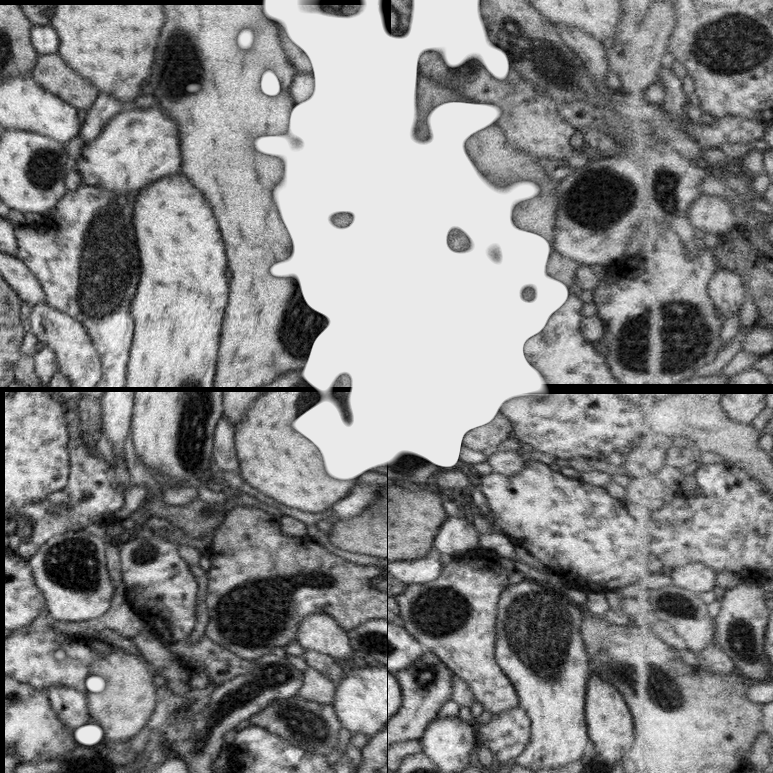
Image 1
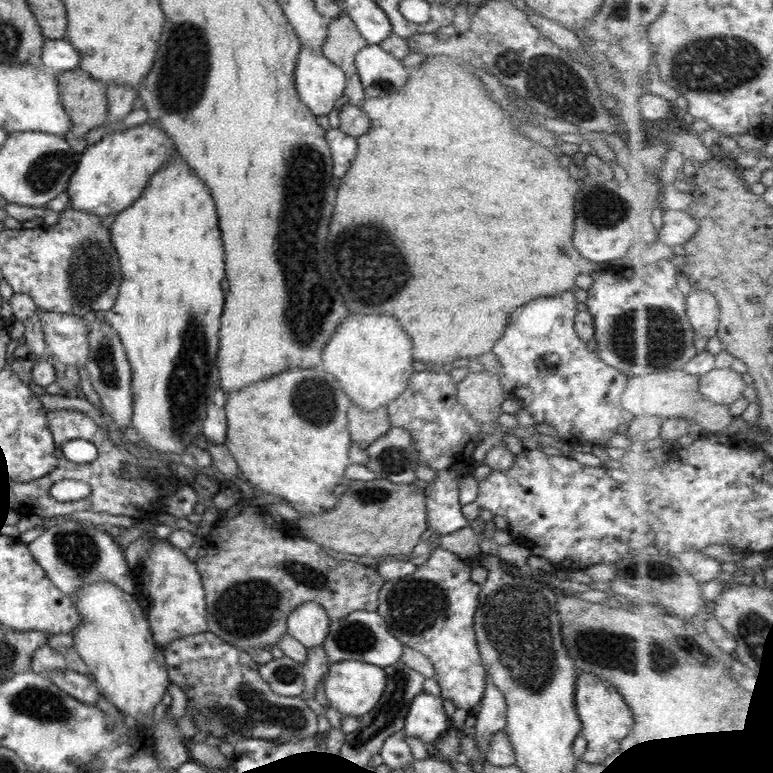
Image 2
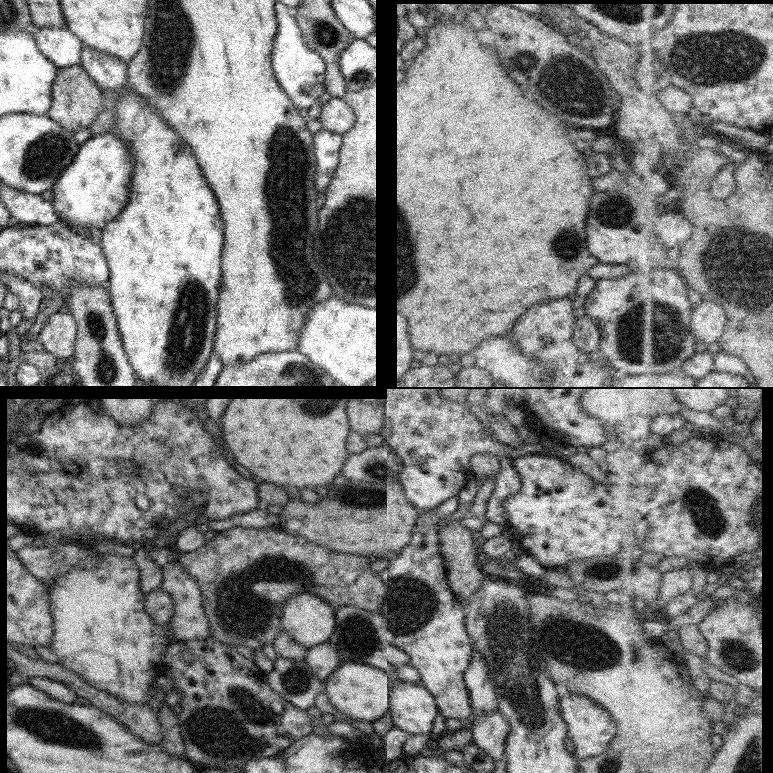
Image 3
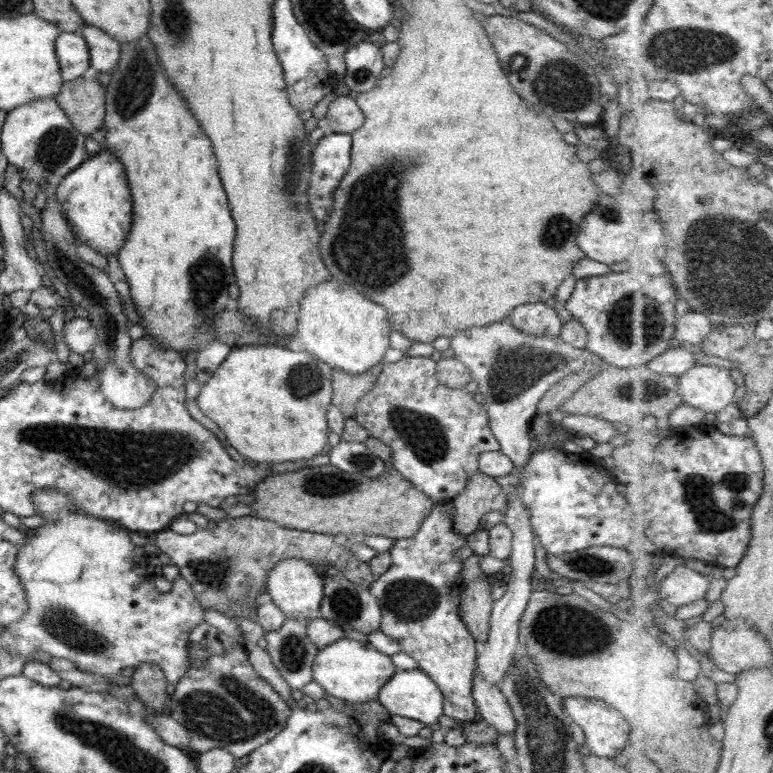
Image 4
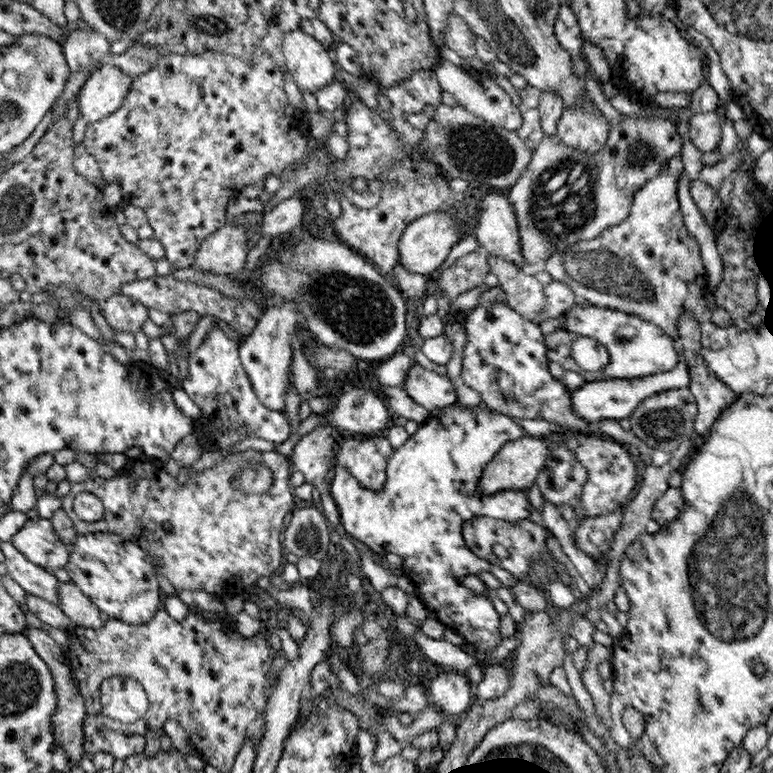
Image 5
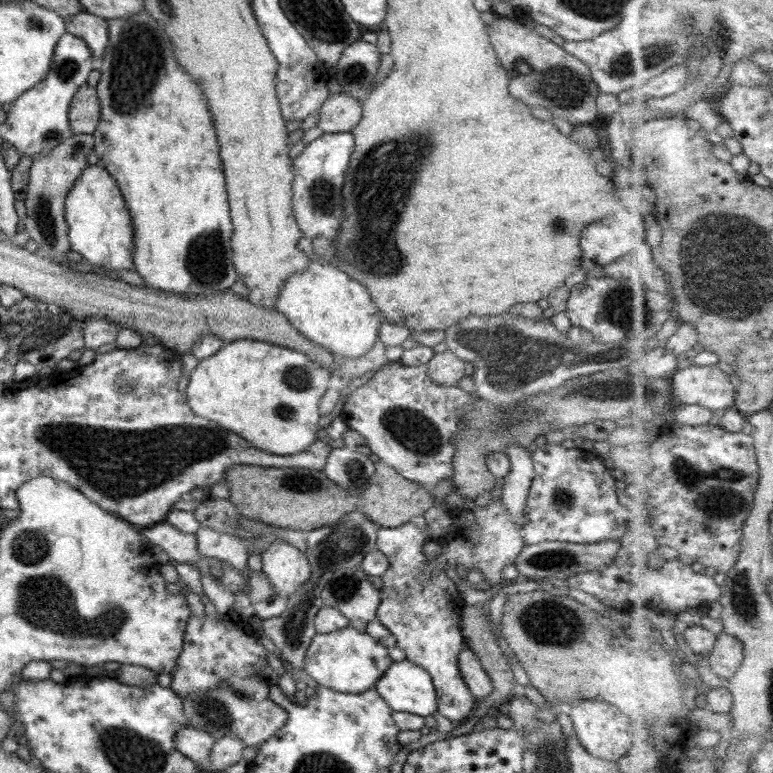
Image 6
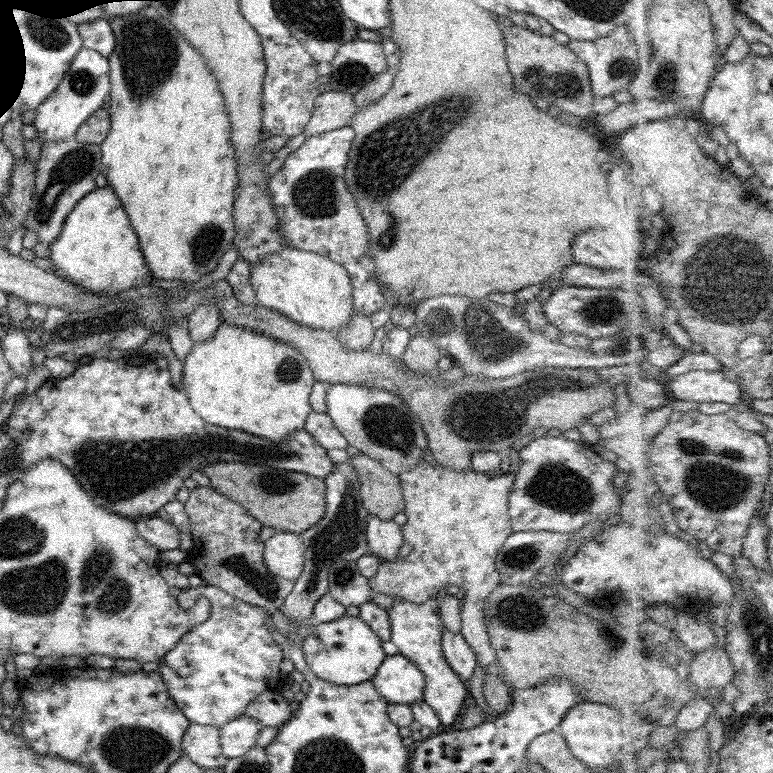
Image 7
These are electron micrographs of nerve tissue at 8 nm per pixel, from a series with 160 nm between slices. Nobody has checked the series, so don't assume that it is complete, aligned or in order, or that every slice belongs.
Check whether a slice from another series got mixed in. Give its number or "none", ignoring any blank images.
5

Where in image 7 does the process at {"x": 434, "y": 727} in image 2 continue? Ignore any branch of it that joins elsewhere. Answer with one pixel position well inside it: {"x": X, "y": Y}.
{"x": 398, "y": 681}

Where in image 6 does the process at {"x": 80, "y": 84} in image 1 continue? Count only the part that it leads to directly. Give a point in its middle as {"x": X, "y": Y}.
{"x": 84, "y": 109}

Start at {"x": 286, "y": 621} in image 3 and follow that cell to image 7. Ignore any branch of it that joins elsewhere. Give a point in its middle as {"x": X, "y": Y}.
{"x": 283, "y": 552}

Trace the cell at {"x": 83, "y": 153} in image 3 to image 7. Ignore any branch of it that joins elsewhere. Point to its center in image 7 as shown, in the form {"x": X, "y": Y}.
{"x": 94, "y": 248}

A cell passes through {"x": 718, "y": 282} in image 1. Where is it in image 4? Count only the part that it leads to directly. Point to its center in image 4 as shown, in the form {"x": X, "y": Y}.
{"x": 694, "y": 328}

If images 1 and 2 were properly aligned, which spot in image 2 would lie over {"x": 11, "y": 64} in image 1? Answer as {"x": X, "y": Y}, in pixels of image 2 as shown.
{"x": 23, "y": 78}

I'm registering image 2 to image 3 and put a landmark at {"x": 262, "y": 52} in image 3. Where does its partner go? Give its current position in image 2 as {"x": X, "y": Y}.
{"x": 274, "y": 52}

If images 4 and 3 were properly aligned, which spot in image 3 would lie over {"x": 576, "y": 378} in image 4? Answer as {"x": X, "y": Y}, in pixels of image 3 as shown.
{"x": 586, "y": 381}

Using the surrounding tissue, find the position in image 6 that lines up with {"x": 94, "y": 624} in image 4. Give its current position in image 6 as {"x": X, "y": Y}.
{"x": 94, "y": 624}

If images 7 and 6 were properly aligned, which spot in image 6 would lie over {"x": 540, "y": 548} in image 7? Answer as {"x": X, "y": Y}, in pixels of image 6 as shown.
{"x": 546, "y": 553}

